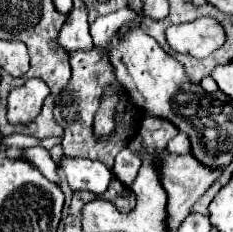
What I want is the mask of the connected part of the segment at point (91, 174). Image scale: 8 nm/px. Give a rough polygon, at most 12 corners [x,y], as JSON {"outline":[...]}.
{"outline":[[61,157],[73,191],[105,193],[113,177],[101,161]]}

